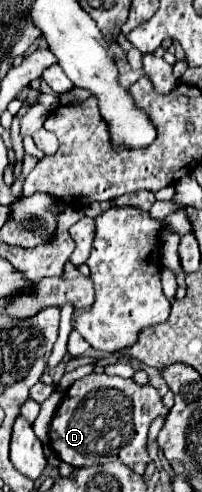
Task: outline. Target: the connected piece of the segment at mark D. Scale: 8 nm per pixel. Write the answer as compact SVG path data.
M93 372L67 388L49 424L49 444L63 462L77 468L119 460L137 474L143 474L151 460L147 454L147 430L157 416L167 414L169 408L163 406L155 386L141 386L133 378L125 380Z

